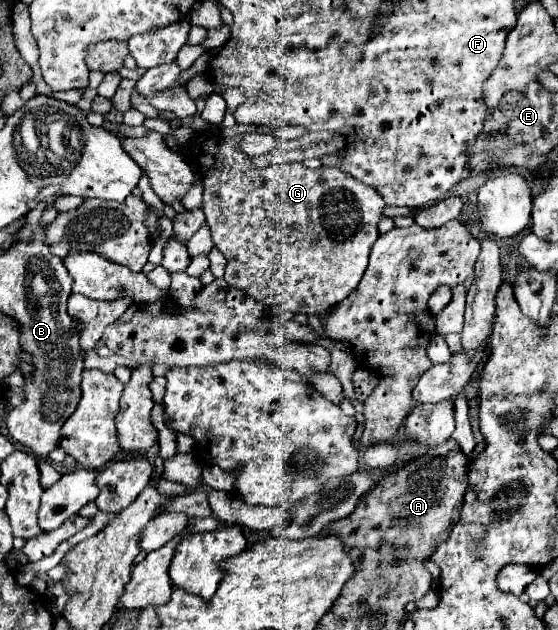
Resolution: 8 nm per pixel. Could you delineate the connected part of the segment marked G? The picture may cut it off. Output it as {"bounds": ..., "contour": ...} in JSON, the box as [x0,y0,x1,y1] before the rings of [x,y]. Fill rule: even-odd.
{"bounds":[190,130,384,314],"contour":[[[210,130],[208,134],[202,134],[202,136],[196,136],[196,140],[190,144],[192,148],[192,154],[190,154],[190,160],[194,160],[194,168],[198,168],[200,172],[204,170],[206,174],[210,172],[210,178],[204,178],[204,198],[202,198],[202,210],[206,212],[206,220],[210,224],[210,230],[212,230],[212,240],[214,240],[214,246],[224,254],[224,258],[228,260],[228,266],[226,266],[226,274],[224,274],[224,280],[246,292],[248,296],[260,300],[262,304],[266,306],[280,306],[282,310],[288,310],[288,312],[296,312],[296,314],[326,314],[330,312],[330,308],[338,302],[342,302],[360,282],[366,266],[368,266],[368,258],[370,258],[370,250],[372,250],[372,244],[376,242],[376,238],[380,236],[378,232],[378,220],[382,218],[382,208],[384,208],[384,200],[380,198],[380,194],[376,194],[376,190],[372,190],[370,186],[358,182],[356,178],[344,174],[342,170],[338,168],[318,168],[318,170],[310,170],[298,162],[288,162],[288,164],[276,164],[276,166],[268,166],[266,168],[254,168],[248,160],[246,154],[242,154],[240,150],[236,150],[236,142],[240,140],[240,134],[234,136],[234,138],[228,138],[228,140],[222,140],[218,138],[218,130]],[[208,138],[208,146],[200,146],[200,142],[204,142]]]}

